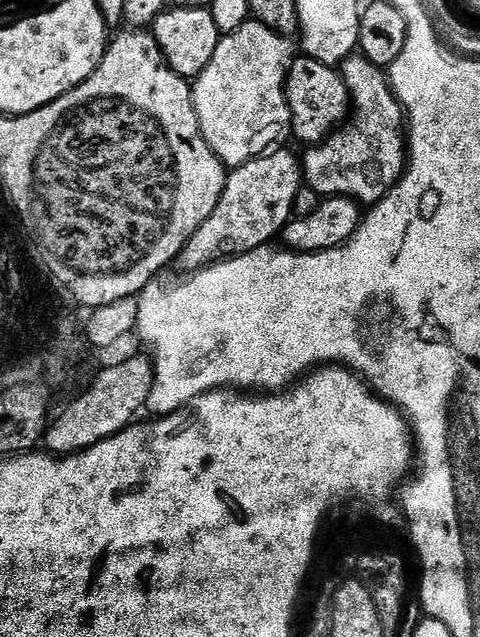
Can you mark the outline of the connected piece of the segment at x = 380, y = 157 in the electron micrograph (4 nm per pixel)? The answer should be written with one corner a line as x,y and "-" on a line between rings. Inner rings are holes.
350,55
340,64
339,70
349,90
353,112
351,118
342,122
332,134
306,150
309,152
305,159
303,155
303,179
322,197
346,195
358,204
372,205
378,203
407,170
403,108
389,86
388,74
364,55

